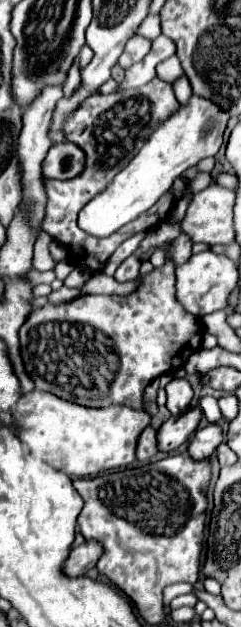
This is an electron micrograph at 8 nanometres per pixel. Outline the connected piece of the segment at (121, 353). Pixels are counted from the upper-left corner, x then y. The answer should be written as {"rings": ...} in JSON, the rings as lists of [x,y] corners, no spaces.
{"rings":[[[167,259],[163,267],[139,277],[139,287],[129,295],[79,295],[71,303],[45,305],[33,311],[23,323],[19,337],[25,369],[39,391],[85,407],[127,405],[141,409],[143,389],[153,379],[183,367],[185,357],[189,359],[191,353],[201,349],[203,323],[175,299],[175,263]]]}

